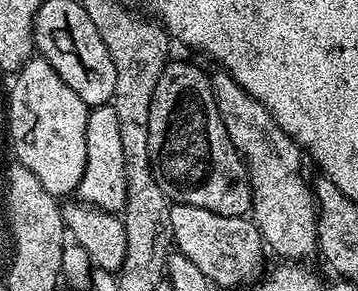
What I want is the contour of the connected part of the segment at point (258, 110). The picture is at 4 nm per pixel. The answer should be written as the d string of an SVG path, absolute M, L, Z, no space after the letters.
M218 69L213 72L210 84L216 97L216 109L220 109L220 121L224 121L224 129L228 129L228 137L232 145L246 162L246 172L250 175L250 187L254 191L254 201L252 204L252 222L262 235L263 244L270 247L281 258L286 261L306 261L310 254L318 251L318 212L314 205L314 192L311 180L306 180L306 175L302 172L302 159L304 152L298 144L276 125L272 113L256 101L256 97L244 90L242 86L231 75Z

